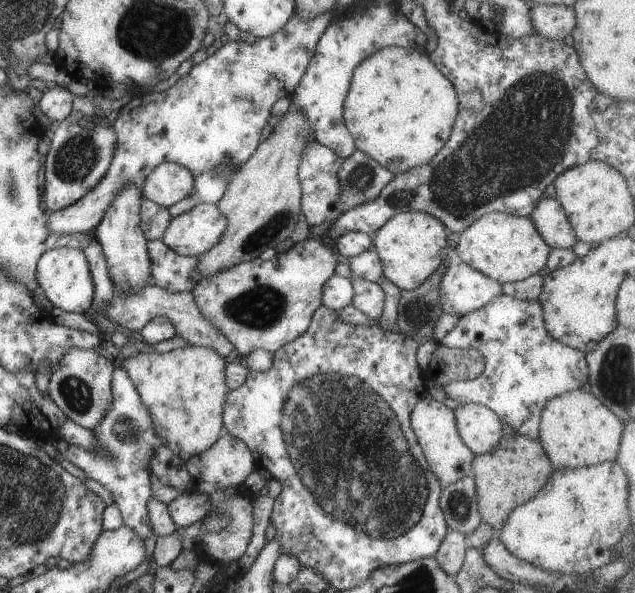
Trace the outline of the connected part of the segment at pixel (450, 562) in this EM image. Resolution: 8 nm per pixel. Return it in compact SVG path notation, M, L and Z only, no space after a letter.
M449 530L434 557L446 574L456 576L464 564L467 547L466 535Z

